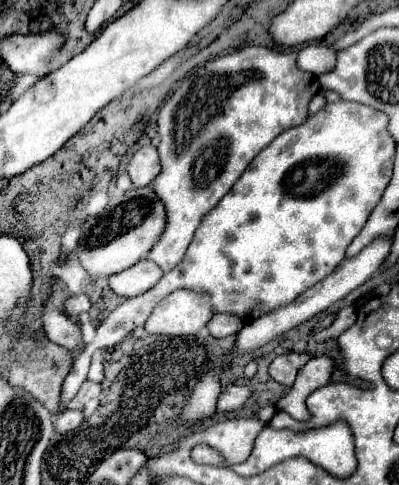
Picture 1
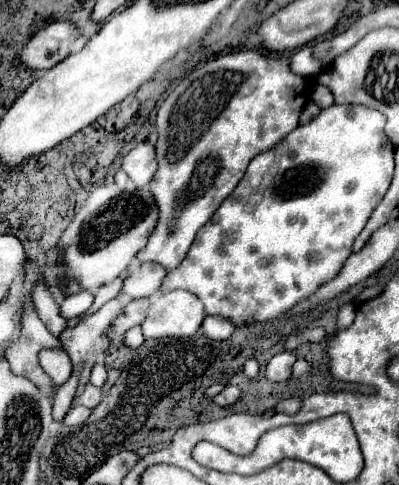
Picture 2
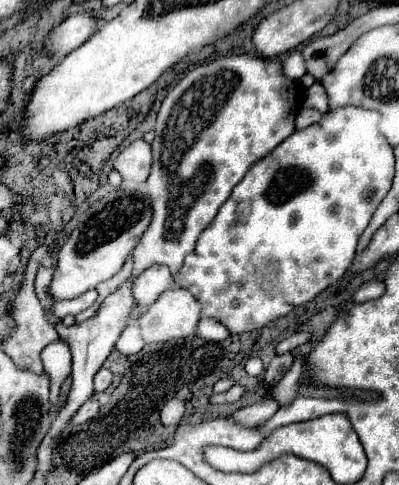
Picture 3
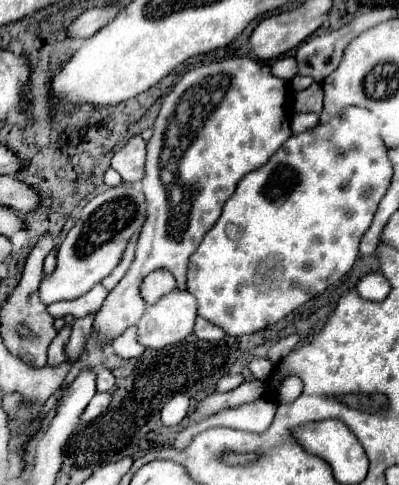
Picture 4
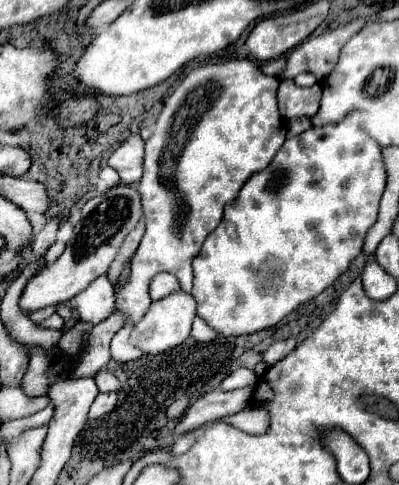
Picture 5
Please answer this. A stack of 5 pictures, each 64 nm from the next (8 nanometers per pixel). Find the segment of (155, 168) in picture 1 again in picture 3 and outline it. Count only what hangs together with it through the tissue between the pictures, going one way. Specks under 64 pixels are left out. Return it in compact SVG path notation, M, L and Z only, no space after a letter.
M138 138L118 154L118 158L114 160L114 168L122 174L124 180L142 184L148 178L148 172L152 166L150 160L152 160L150 144Z

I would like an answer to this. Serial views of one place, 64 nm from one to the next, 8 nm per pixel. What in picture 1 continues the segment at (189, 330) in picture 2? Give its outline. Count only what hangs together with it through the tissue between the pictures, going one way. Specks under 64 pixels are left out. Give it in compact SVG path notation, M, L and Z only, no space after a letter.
M174 290L162 298L150 318L144 324L148 334L168 334L168 336L194 336L212 318L212 308L208 308L206 296L188 290Z

